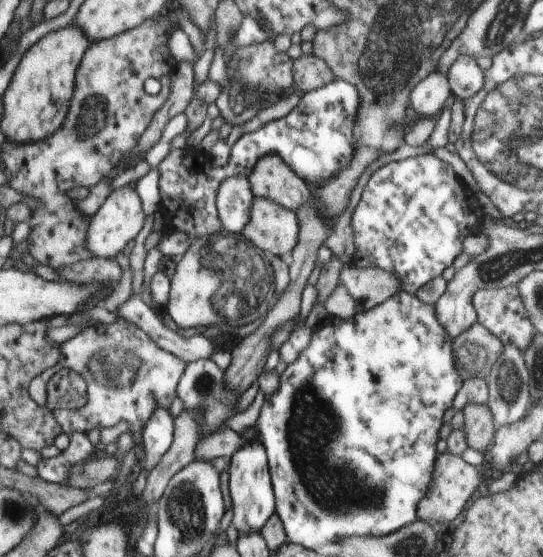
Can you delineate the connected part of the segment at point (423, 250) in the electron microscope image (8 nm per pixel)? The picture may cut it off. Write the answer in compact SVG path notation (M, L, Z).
M434 154L419 155L401 161L390 162L377 169L371 175L362 192L360 202L355 207L352 217L352 227L355 235L356 249L351 264L356 265L359 268L376 266L384 268L386 271L394 272L401 279L401 289L399 292L404 291L416 294L417 289L420 289L423 285L435 280L448 265L452 265L452 261L462 253L462 241L472 234L480 234L482 226L482 208L478 205L477 198L458 181L458 177L456 177L456 173L452 171L450 164L440 161Z

